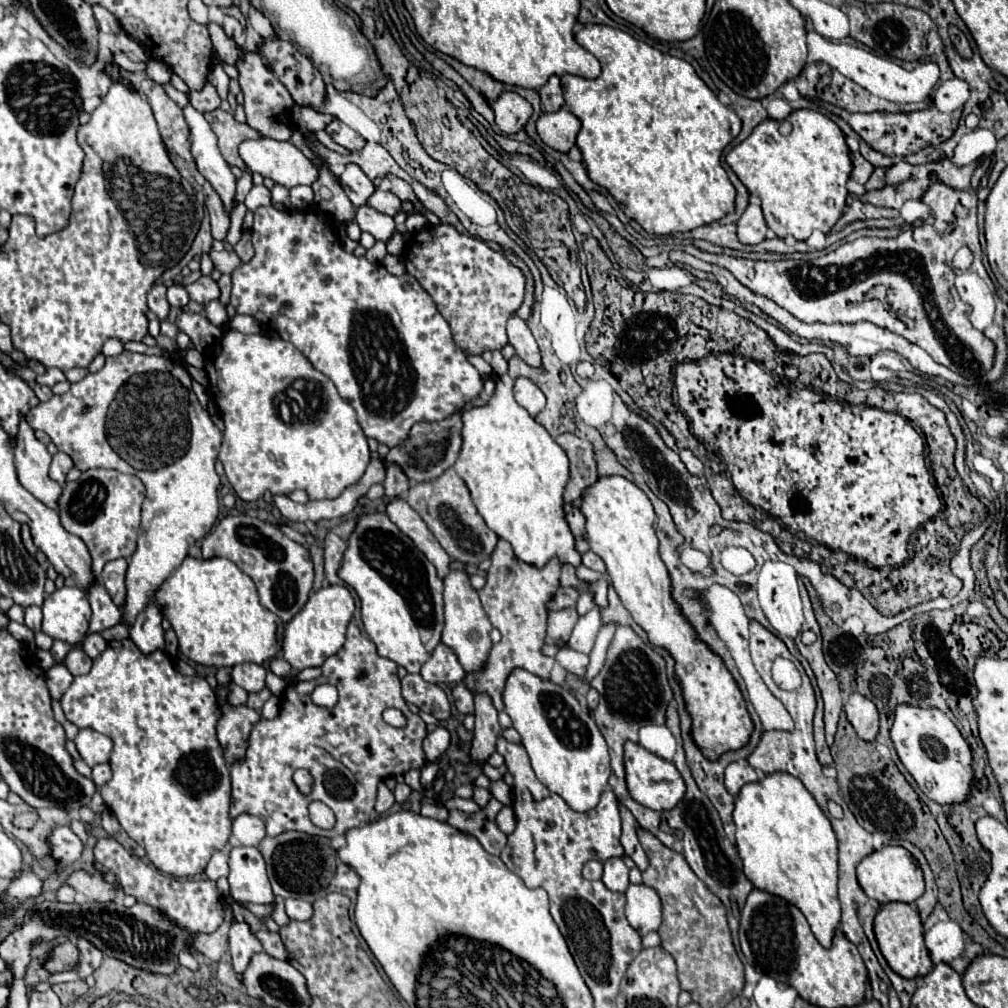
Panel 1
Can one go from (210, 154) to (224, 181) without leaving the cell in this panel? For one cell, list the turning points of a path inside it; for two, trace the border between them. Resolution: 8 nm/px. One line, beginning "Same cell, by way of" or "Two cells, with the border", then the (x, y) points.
Same cell, by way of (218, 168)

